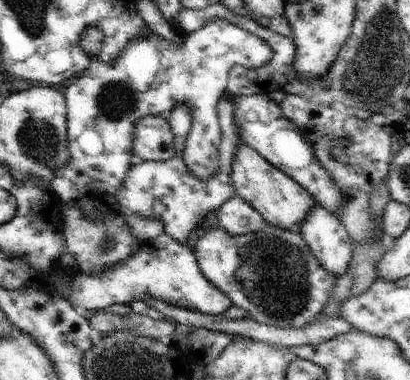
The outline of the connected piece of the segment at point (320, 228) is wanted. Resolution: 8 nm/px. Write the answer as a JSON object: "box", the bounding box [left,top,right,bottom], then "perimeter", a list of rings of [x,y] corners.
{"box":[299,203,355,281],"perimeter":[[[317,203],[303,219],[299,232],[319,265],[327,269],[335,281],[345,275],[355,244],[338,216]]]}

